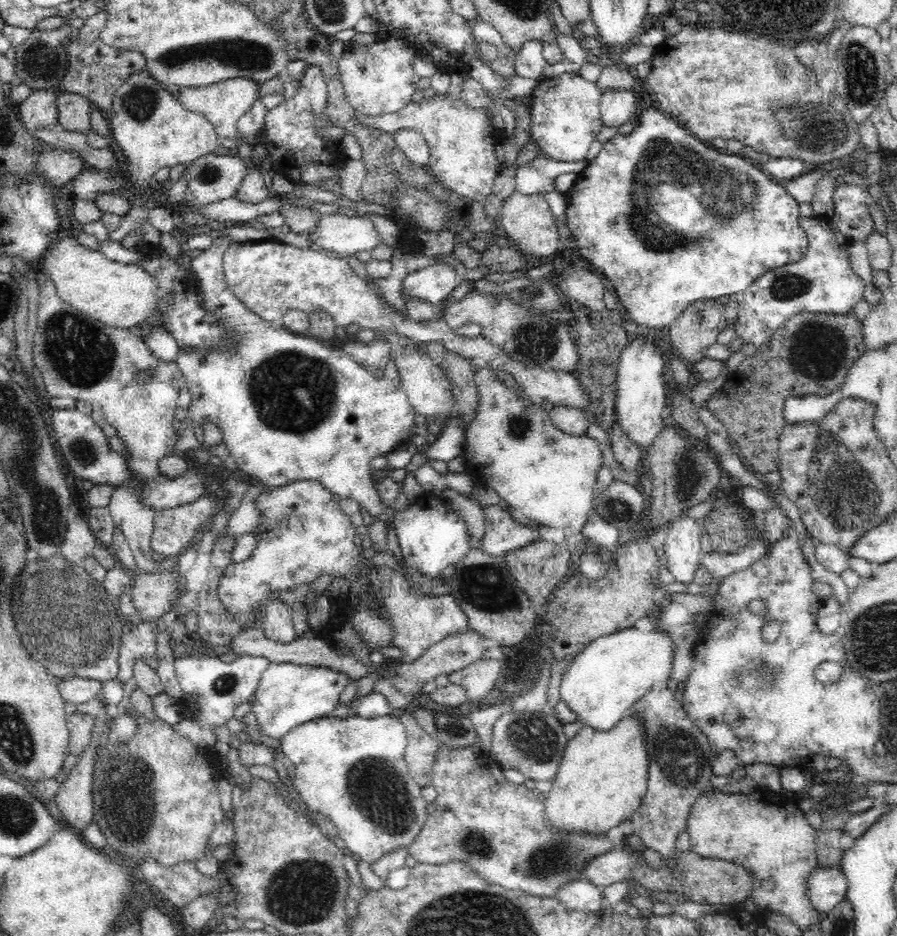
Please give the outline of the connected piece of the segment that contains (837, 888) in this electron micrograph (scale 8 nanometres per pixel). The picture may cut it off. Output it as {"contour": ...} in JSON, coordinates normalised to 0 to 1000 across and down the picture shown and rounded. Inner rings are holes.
{"contour":[[[934,925],[925,928],[912,926],[903,934],[900,949],[902,963],[919,981],[942,960],[943,937]]]}

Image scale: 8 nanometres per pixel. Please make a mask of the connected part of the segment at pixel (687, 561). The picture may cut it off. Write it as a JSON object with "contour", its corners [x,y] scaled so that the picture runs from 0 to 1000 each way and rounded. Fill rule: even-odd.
{"contour":[[[766,550],[746,560],[739,585],[744,607],[754,618],[754,622],[761,622],[765,625],[771,622],[774,611],[781,601],[781,568],[781,556],[768,553]]]}

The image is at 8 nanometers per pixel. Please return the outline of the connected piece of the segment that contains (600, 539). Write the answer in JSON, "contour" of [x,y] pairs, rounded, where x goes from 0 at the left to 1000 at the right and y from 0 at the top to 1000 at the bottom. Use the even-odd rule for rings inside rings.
{"contour":[[[669,550],[658,552],[651,560],[647,574],[653,578],[653,590],[667,590],[667,585],[672,583],[673,587],[681,587],[685,592],[692,584],[689,580],[689,564],[671,554]]]}

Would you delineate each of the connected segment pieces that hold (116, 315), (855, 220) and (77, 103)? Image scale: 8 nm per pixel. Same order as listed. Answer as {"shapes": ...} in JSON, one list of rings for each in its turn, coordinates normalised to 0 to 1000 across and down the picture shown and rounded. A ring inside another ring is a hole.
{"shapes":[[[[71,252],[47,272],[43,287],[60,300],[71,323],[108,344],[127,350],[151,351],[176,329],[176,302],[156,283],[118,276],[113,268],[98,267],[82,252]]],[[[931,197],[930,200],[930,228],[925,234],[939,250],[952,257],[964,257],[973,246],[972,218],[967,209],[965,198]]],[[[69,97],[64,99],[66,134],[72,140],[88,141],[95,145],[100,141],[100,120],[104,111],[90,100]]]]}

